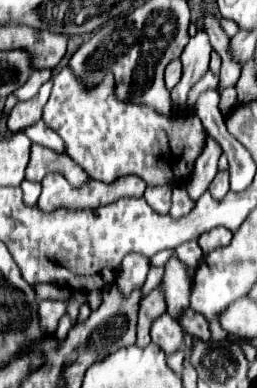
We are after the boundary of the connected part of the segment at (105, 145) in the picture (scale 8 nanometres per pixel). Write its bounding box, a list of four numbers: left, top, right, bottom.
[42,65,206,185]

